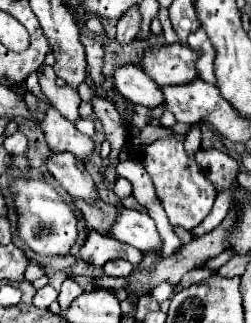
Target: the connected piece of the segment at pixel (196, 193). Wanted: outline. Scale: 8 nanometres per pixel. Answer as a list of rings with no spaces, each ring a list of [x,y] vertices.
[[[175,134],[171,138],[159,138],[159,140],[151,142],[149,146],[145,146],[143,156],[147,156],[147,174],[155,186],[159,202],[163,204],[163,208],[167,212],[171,226],[181,226],[185,230],[193,230],[211,212],[217,190],[205,178],[205,172],[195,162],[195,156],[189,156],[185,152],[183,140],[185,140],[183,134]]]

